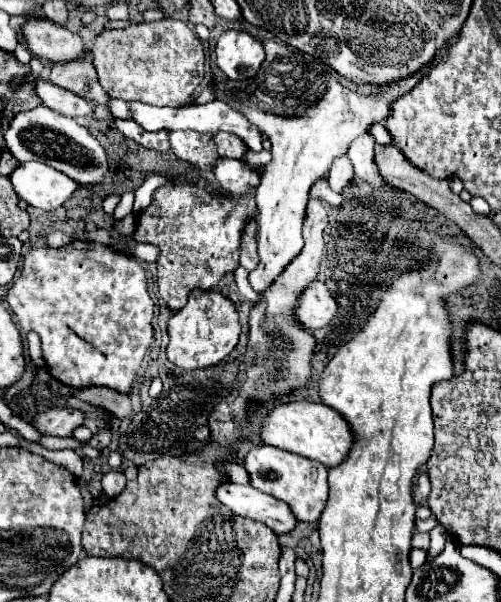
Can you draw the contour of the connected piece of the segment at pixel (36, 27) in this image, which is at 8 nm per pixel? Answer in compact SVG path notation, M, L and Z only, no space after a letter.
M28 21L24 25L24 39L32 55L52 63L70 63L86 57L86 47L78 33L66 27L54 27L50 21Z

